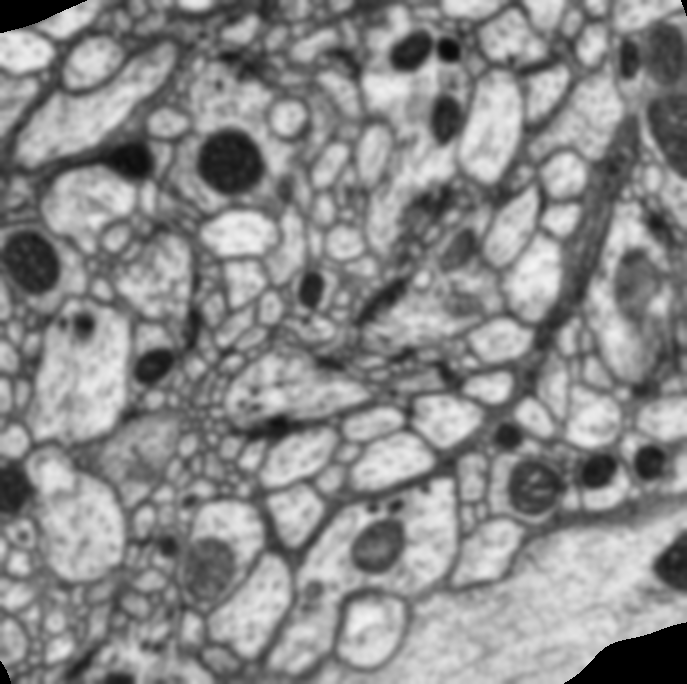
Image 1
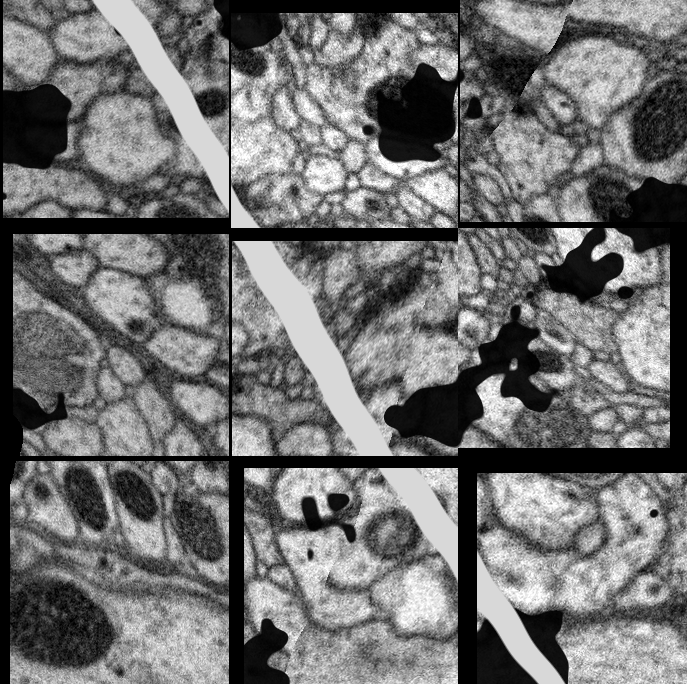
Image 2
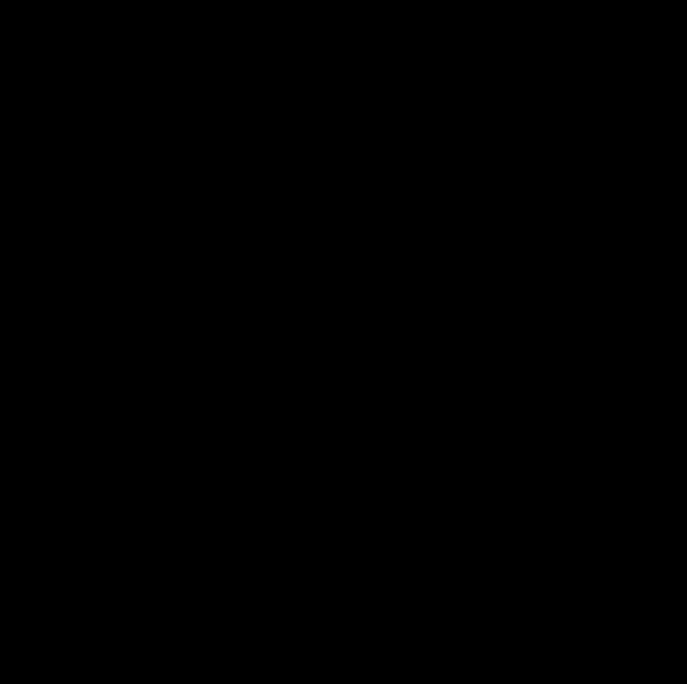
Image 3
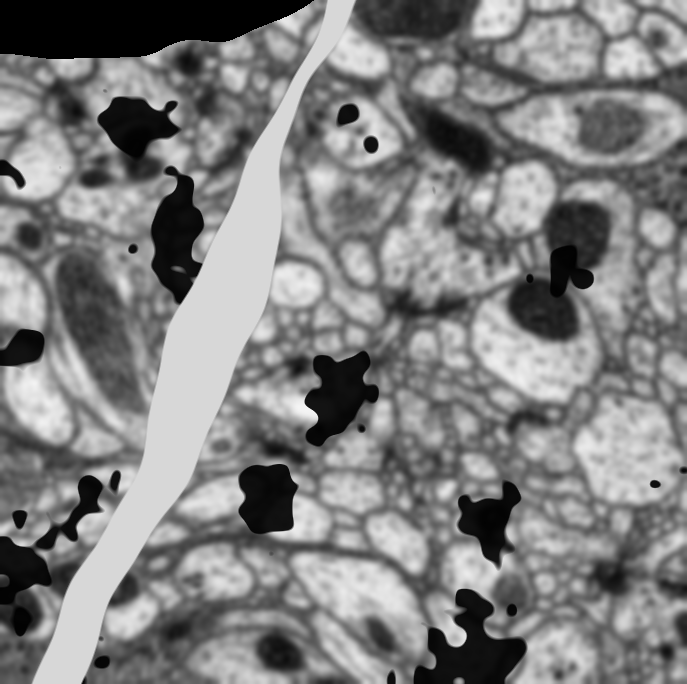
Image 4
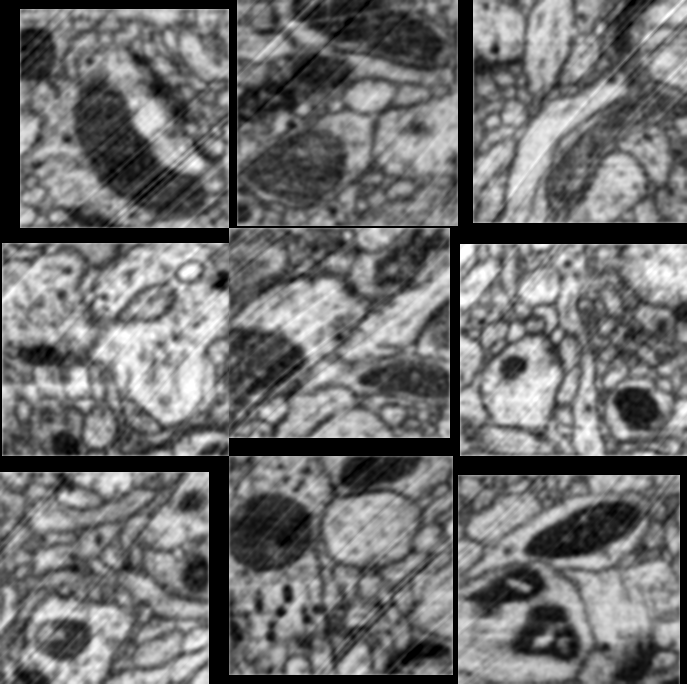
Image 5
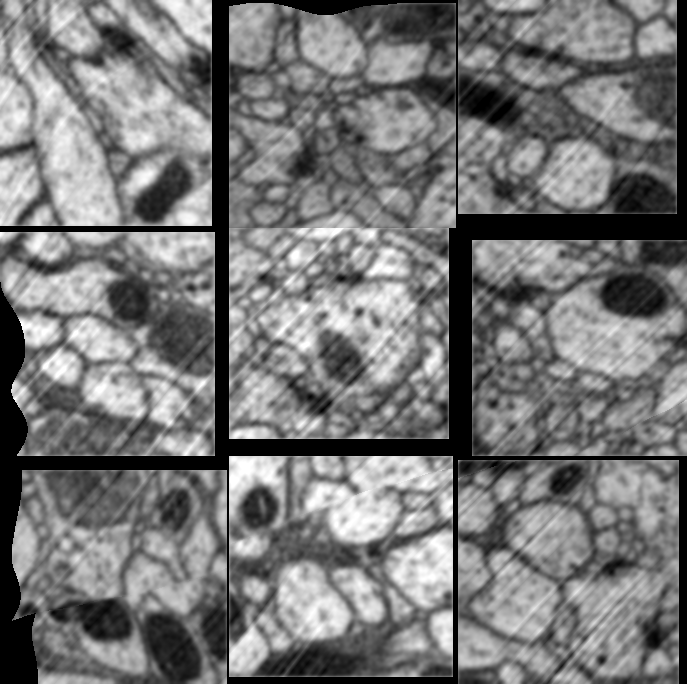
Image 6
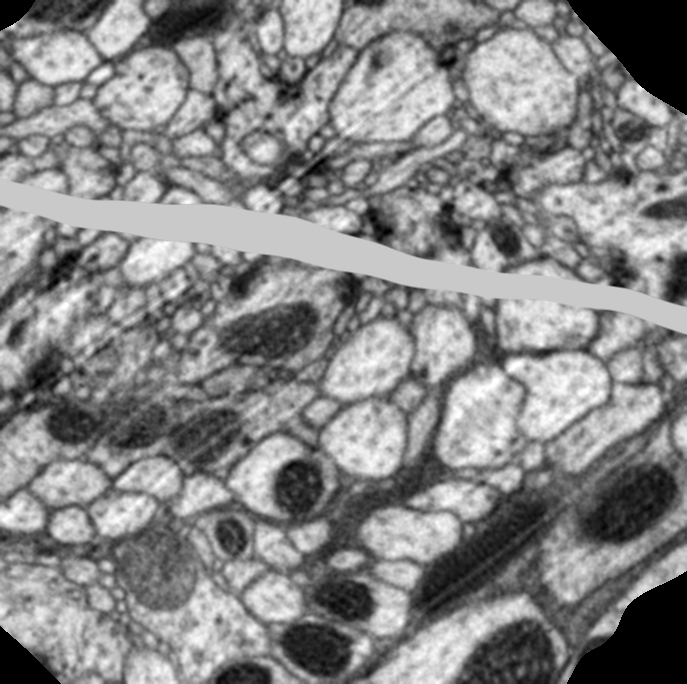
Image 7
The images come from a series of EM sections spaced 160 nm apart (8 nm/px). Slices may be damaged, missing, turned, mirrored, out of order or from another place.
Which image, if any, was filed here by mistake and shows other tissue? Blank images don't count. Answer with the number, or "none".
5

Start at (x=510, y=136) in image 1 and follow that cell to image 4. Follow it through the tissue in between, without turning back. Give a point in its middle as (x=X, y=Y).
(x=40, y=166)

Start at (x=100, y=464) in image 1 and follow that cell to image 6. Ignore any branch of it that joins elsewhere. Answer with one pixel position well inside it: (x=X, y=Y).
(x=633, y=414)

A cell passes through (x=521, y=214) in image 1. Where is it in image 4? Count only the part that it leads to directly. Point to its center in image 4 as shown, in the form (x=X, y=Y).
(x=9, y=287)

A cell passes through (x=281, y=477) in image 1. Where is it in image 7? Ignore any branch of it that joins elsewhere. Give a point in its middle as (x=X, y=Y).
(x=376, y=359)

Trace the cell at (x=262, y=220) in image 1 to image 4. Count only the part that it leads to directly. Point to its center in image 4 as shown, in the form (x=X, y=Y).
(x=294, y=284)

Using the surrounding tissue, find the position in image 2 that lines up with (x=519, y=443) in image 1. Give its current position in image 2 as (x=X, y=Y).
(x=198, y=471)

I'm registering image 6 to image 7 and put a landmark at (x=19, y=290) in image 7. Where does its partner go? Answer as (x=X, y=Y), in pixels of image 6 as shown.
(x=165, y=177)

